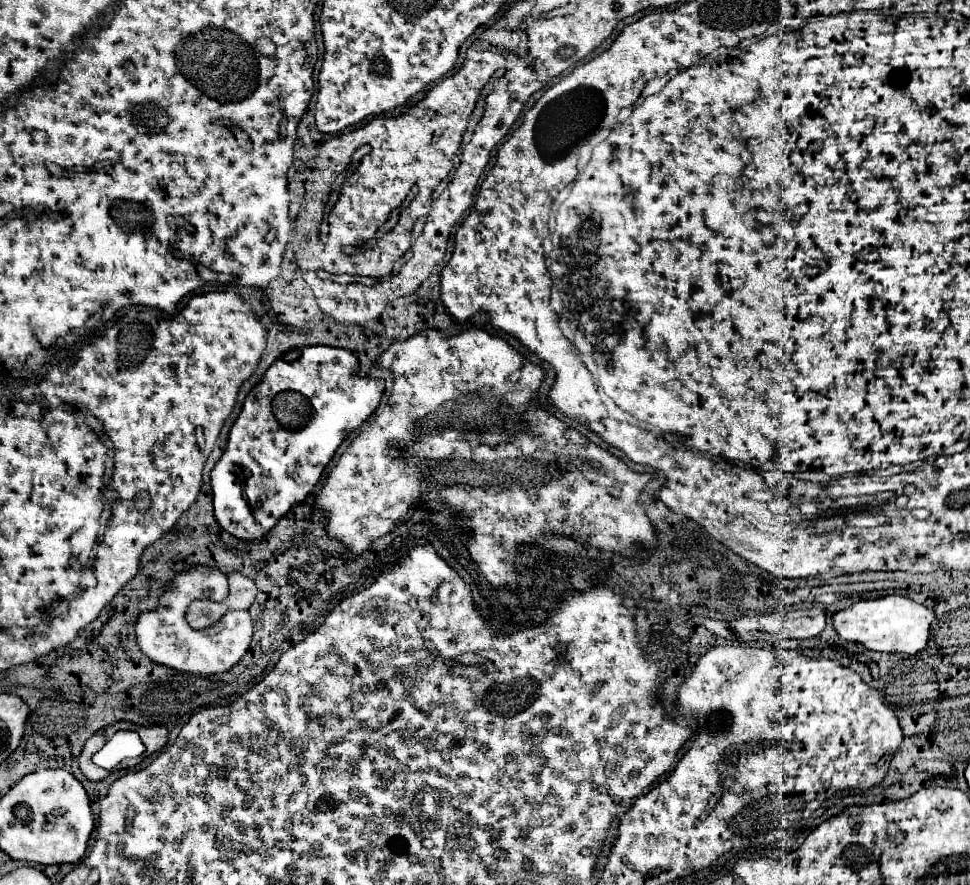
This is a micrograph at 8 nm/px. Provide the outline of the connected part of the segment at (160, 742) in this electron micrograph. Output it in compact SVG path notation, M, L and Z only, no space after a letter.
M165 726L137 728L137 732L139 732L139 736L141 736L141 740L143 740L145 748L147 748L147 750L145 750L147 754L153 754L153 752L161 750L161 748L165 746L165 742L167 742L167 736L169 736L169 732L167 732Z

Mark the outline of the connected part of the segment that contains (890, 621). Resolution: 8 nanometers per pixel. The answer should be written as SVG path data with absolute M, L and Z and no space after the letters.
M883 596L877 600L859 600L851 608L845 608L833 616L835 632L849 642L859 642L869 650L877 652L897 652L905 656L915 656L925 650L929 642L929 630L935 620L933 608L913 602L905 596Z

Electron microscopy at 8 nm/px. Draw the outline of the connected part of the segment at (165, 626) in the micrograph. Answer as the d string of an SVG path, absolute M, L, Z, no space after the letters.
M195 566L189 572L177 574L171 586L173 588L159 598L159 608L151 612L143 612L135 624L137 642L143 654L149 656L157 664L183 670L189 674L199 674L199 676L209 676L209 674L231 670L245 656L251 644L253 624L251 624L249 612L245 610L227 612L217 624L205 630L193 630L183 616L183 606L189 606L189 602L193 600L207 598L207 600L217 602L217 598L225 598L229 592L227 576L213 568Z

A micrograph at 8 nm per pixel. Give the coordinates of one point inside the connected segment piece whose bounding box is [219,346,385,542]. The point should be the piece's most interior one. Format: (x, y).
(292, 422)

